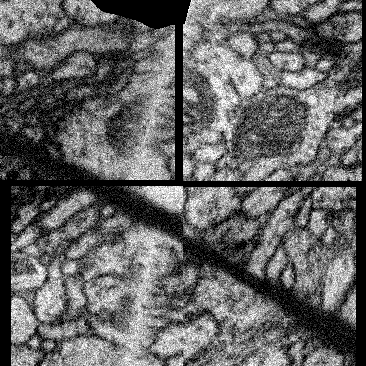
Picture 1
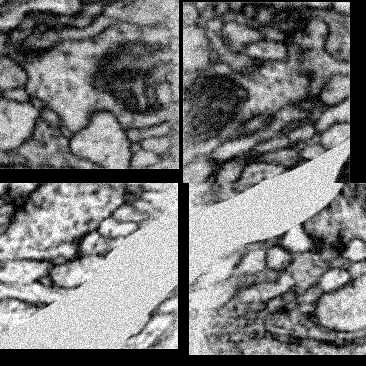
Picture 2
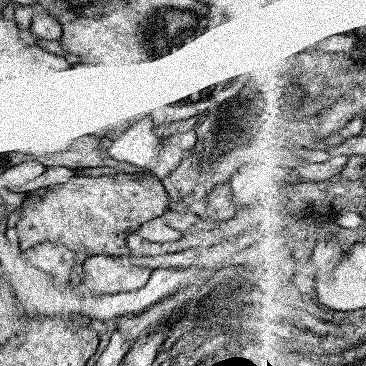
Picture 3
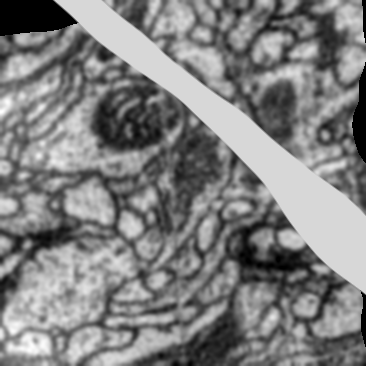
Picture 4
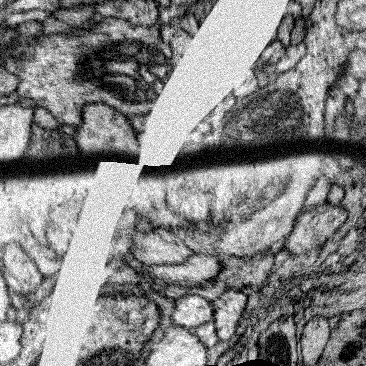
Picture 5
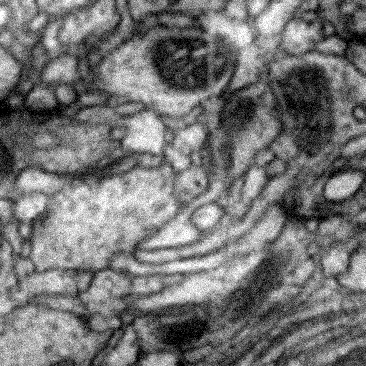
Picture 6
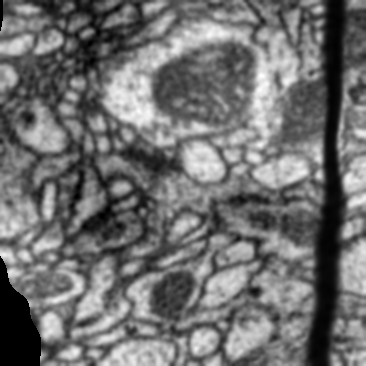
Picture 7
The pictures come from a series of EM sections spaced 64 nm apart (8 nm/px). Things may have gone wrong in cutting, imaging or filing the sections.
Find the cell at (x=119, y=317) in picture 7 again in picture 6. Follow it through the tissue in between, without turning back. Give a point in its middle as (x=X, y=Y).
(x=86, y=224)

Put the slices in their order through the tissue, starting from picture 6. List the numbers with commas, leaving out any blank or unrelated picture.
6, 4, 3, 2, 5, 1, 7

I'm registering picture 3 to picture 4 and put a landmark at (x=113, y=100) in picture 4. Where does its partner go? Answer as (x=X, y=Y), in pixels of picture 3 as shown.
(x=167, y=16)

